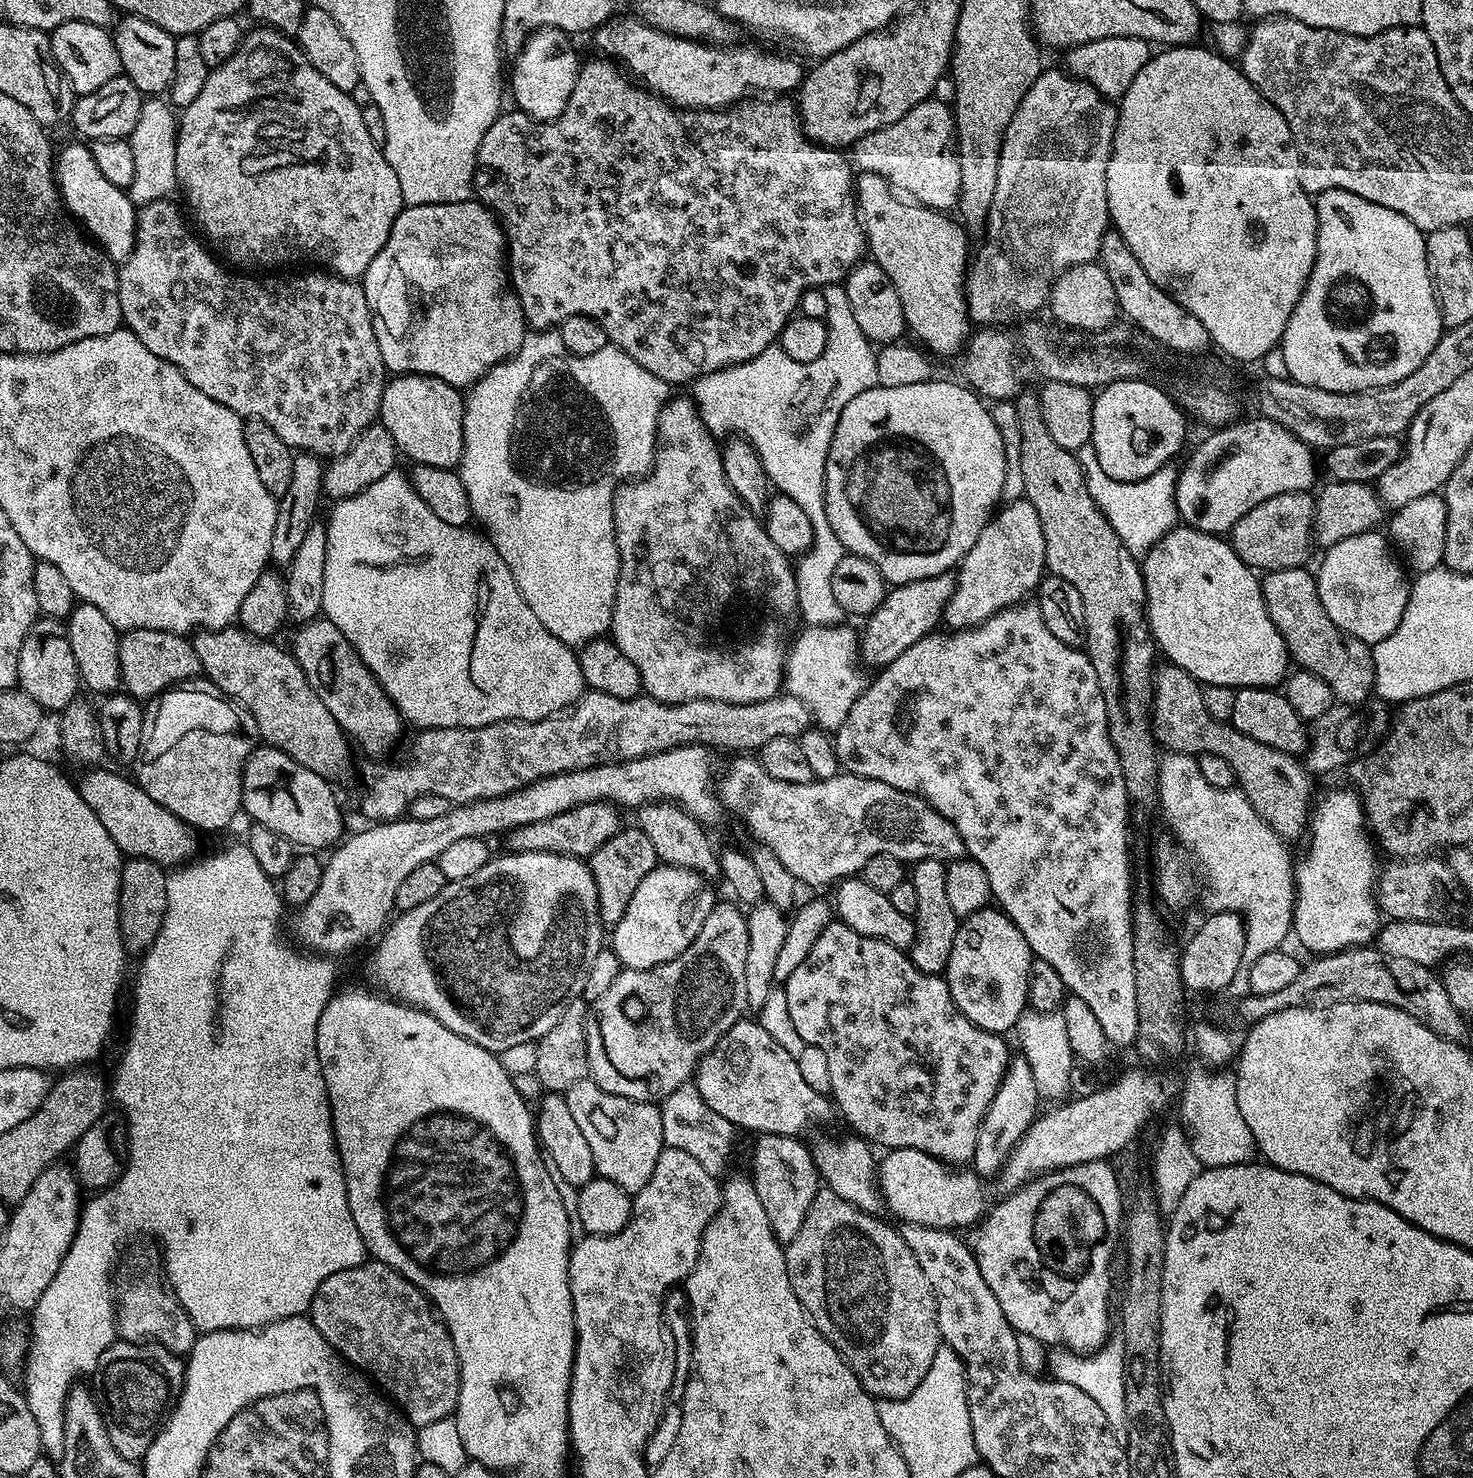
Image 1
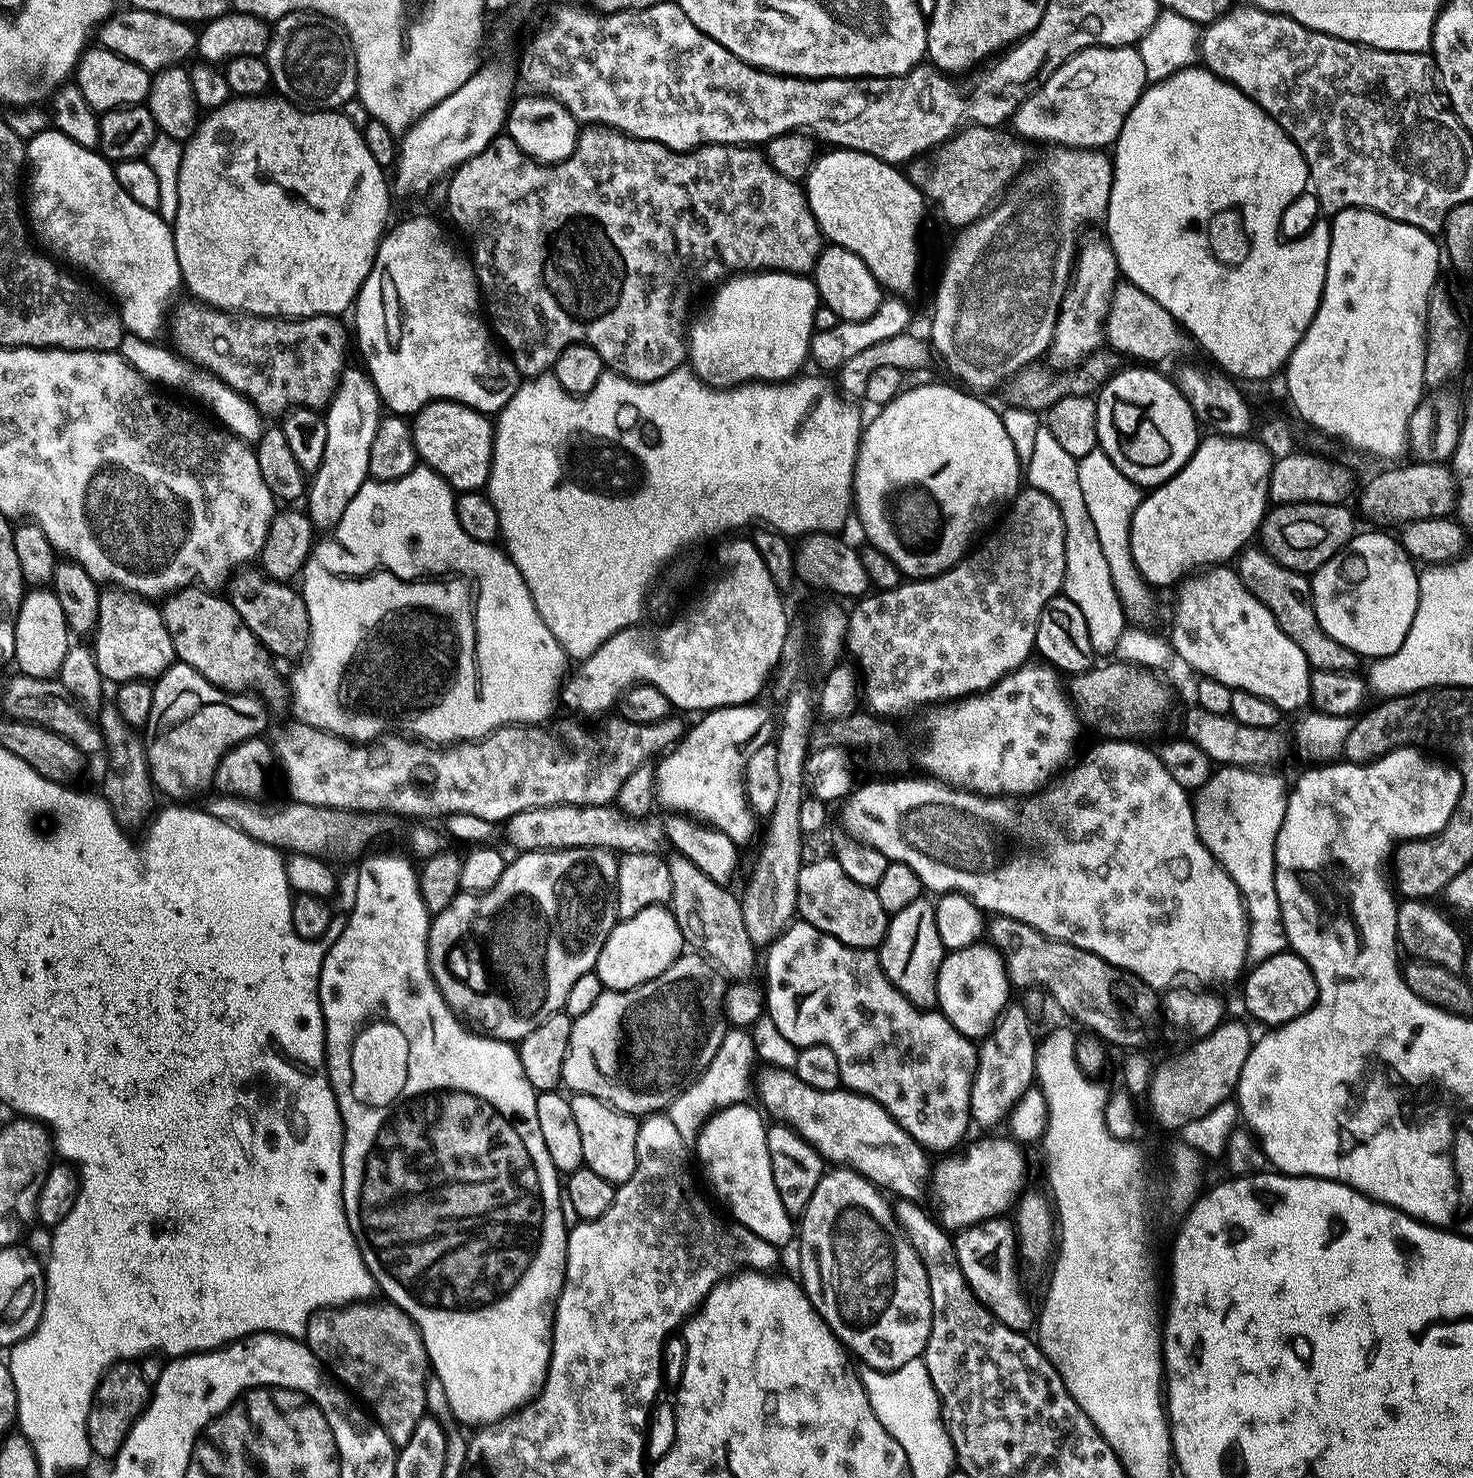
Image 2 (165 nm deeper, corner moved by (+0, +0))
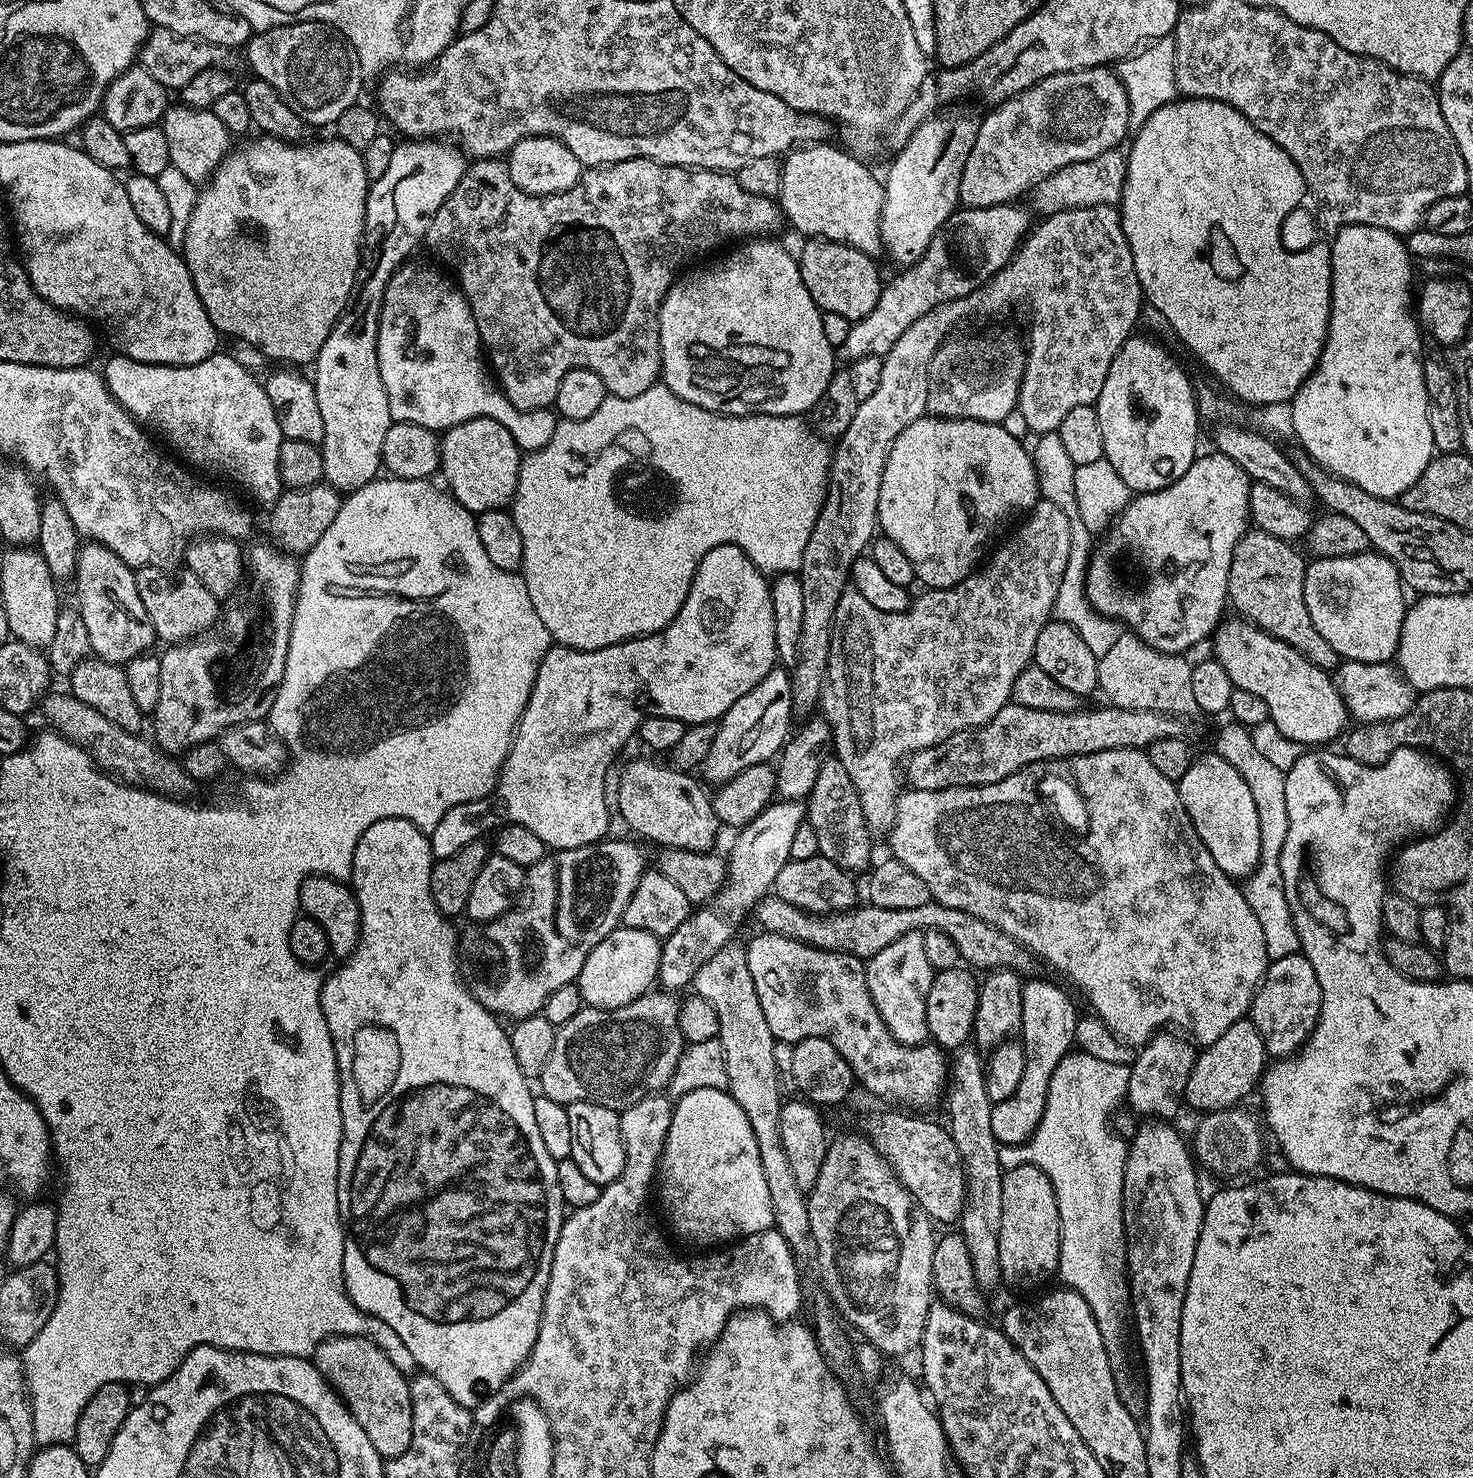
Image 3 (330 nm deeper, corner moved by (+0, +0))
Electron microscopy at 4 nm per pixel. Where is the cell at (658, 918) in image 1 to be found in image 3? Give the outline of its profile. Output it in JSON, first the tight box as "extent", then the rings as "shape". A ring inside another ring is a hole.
{"extent":[578,928,661,1012],"shape":[[[616,928],[586,958],[578,983],[581,1001],[589,1008],[601,1008],[609,1012],[626,1006],[643,996],[657,983],[660,961],[661,937],[637,928]]]}

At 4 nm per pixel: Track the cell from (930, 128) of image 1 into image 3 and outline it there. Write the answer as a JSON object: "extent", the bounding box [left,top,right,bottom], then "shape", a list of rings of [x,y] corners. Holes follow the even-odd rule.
{"extent":[1030,148,1128,216],"shape":[[[1111,148],[1106,154],[1098,154],[1098,158],[1086,158],[1086,162],[1074,162],[1070,166],[1062,166],[1054,174],[1038,182],[1030,193],[1030,199],[1036,203],[1035,211],[1044,216],[1053,216],[1055,212],[1065,212],[1071,208],[1086,206],[1119,205],[1124,193],[1124,183],[1128,177],[1128,162],[1123,151]]]}

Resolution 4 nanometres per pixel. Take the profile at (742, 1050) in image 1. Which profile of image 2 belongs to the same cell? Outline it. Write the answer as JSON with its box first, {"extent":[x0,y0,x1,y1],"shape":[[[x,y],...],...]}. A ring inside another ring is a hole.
{"extent":[754,1068,930,1201],"shape":[[[762,1068],[754,1080],[755,1095],[756,1092],[760,1095],[759,1107],[769,1117],[772,1115],[773,1121],[793,1128],[829,1165],[850,1168],[860,1176],[865,1176],[885,1193],[893,1192],[893,1197],[896,1198],[919,1201],[923,1192],[925,1195],[926,1185],[930,1180],[929,1153],[918,1142],[914,1142],[914,1138],[910,1138],[910,1134],[906,1134],[906,1130],[902,1130],[902,1126],[894,1122],[894,1118],[890,1118],[882,1105],[871,1100],[869,1096],[860,1096],[847,1090],[814,1090],[814,1086],[806,1086],[806,1082],[802,1082],[802,1078],[798,1078],[795,1071],[787,1068]]]}

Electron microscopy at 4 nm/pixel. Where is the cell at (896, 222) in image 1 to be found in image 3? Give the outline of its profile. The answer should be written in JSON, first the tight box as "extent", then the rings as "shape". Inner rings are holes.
{"extent":[778,142,885,258],"shape":[[[817,142],[797,146],[782,160],[782,182],[778,203],[785,221],[788,220],[801,232],[804,238],[833,240],[848,244],[862,254],[873,258],[885,251],[884,234],[880,229],[882,206],[884,205],[884,186],[881,177],[875,176],[859,156],[853,156],[843,147],[835,148],[832,142]]]}

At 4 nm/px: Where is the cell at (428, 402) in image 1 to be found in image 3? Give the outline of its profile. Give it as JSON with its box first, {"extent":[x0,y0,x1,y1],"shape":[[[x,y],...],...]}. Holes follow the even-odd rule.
{"extent":[439,418,522,514],"shape":[[[470,418],[447,429],[439,437],[440,467],[447,491],[468,512],[479,514],[495,508],[507,509],[518,486],[522,453],[510,430],[494,418]]]}

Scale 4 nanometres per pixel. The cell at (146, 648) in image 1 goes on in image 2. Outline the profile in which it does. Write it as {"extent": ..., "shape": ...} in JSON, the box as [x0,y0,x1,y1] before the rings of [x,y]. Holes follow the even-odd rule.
{"extent":[94,586,177,686],"shape":[[[115,586],[101,591],[98,622],[94,629],[94,651],[98,670],[105,681],[119,686],[131,680],[155,681],[177,663],[170,630],[166,630],[163,611],[151,599]]]}

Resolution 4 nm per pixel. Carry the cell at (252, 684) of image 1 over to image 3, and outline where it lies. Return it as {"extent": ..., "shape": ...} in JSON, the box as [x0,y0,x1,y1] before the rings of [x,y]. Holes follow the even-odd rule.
{"extent":[135,566,222,646],"shape":[[[160,566],[135,569],[138,595],[142,598],[142,606],[146,606],[146,614],[150,614],[157,641],[164,646],[183,644],[185,640],[215,629],[222,616],[217,596],[210,594],[190,571],[181,571],[177,580],[164,572],[167,571]]]}

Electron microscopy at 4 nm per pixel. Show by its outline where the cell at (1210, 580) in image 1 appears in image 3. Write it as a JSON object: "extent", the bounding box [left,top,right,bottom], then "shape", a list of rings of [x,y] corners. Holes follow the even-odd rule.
{"extent":[1214,618,1350,746],"shape":[[[1243,618],[1235,619],[1225,619],[1214,633],[1214,658],[1224,667],[1226,674],[1230,674],[1233,688],[1247,690],[1249,694],[1262,698],[1262,702],[1266,702],[1268,718],[1274,722],[1274,726],[1278,726],[1278,730],[1286,734],[1286,738],[1298,742],[1301,746],[1328,746],[1331,745],[1328,744],[1331,740],[1339,741],[1349,727],[1350,717],[1348,708],[1340,697],[1340,691],[1336,689],[1335,679],[1318,666],[1314,666],[1314,662],[1302,658],[1302,654],[1298,654],[1298,650],[1294,650],[1286,642],[1266,634]]]}

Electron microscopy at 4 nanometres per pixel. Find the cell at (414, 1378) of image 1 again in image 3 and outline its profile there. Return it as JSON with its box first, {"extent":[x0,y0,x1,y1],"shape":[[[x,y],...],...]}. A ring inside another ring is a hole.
{"extent":[314,1336,412,1461],"shape":[[[332,1336],[328,1340],[323,1340],[316,1347],[314,1363],[316,1369],[328,1379],[328,1385],[339,1394],[344,1405],[350,1410],[350,1414],[354,1414],[358,1426],[366,1430],[366,1438],[370,1438],[370,1446],[378,1450],[380,1457],[389,1461],[398,1458],[398,1454],[406,1454],[406,1446],[410,1446],[412,1437],[412,1399],[410,1380],[407,1375],[403,1376],[402,1368],[394,1366],[394,1362],[386,1358],[384,1351],[374,1341],[361,1336]]]}

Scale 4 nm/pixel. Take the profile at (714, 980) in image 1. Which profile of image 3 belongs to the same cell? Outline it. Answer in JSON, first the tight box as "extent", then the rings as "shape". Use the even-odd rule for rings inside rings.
{"extent":[538,990,686,1110],"shape":[[[649,990],[621,1008],[607,1012],[601,1008],[581,1007],[570,1022],[559,1025],[554,1038],[554,1050],[546,1058],[546,1066],[538,1077],[539,1091],[546,1098],[562,1105],[574,1102],[594,1102],[598,1106],[623,1110],[644,1096],[667,1089],[678,1066],[678,1058],[686,1050],[686,1041],[680,1032],[681,1001],[668,990]]]}

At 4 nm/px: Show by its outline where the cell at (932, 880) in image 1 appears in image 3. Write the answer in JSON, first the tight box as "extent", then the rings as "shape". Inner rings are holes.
{"extent":[864,931,934,1046],"shape":[[[921,931],[902,934],[866,961],[864,977],[870,998],[892,1037],[900,1044],[914,1046],[929,1039],[926,1026],[926,994],[930,994],[934,969],[926,962],[926,942]]]}

